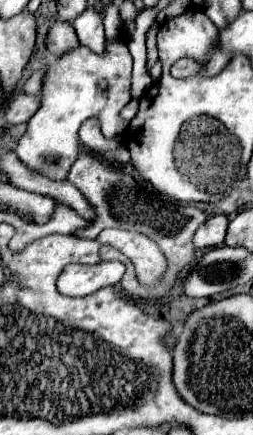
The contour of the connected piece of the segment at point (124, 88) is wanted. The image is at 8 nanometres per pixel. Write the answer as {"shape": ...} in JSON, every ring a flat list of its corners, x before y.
{"shape":[[122,37,108,41,102,55,78,45,76,49,56,57,56,61,46,67,40,89,40,107,28,121,28,129,16,147,16,155,30,169,50,179,66,179,66,173,80,153,78,129,86,119,96,117,106,139,124,133,126,123,118,113,130,101,130,71,132,57]]}

